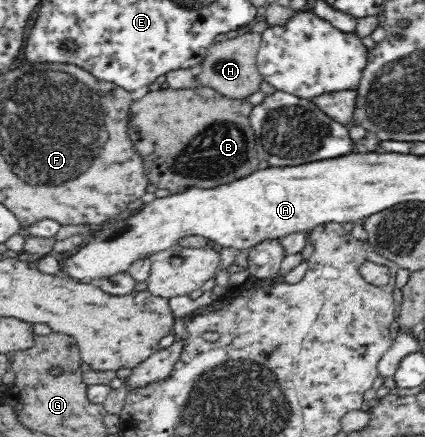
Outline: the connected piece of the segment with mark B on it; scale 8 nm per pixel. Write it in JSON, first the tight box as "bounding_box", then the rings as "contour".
{"bounding_box":[128,85,258,194],"contour":[[[193,85],[183,89],[168,87],[148,91],[145,96],[133,101],[129,112],[128,134],[134,149],[143,158],[146,177],[157,188],[166,188],[170,194],[187,188],[214,188],[228,184],[258,170],[255,136],[249,116],[253,105],[246,98],[228,98],[212,87]]]}

